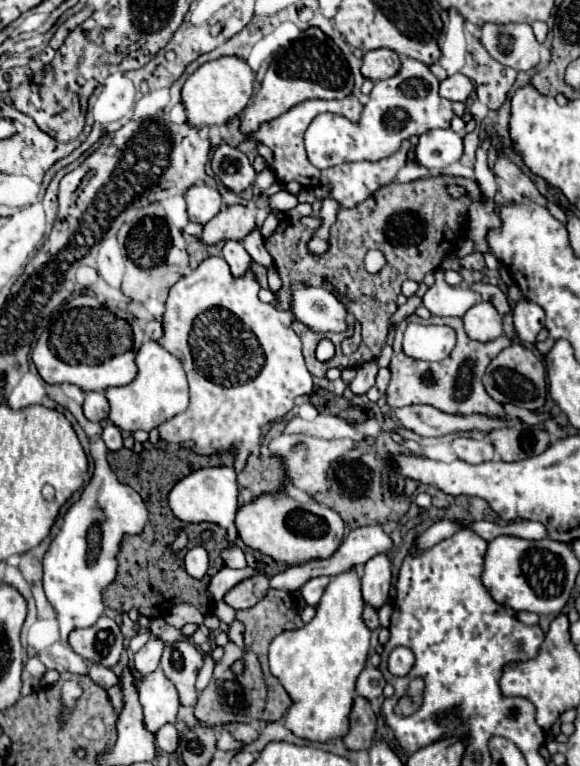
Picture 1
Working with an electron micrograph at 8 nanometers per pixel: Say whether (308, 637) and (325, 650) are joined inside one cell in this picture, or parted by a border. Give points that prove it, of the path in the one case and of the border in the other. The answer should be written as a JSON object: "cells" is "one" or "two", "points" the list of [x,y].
{"cells":"one","points":[[313,649]]}

